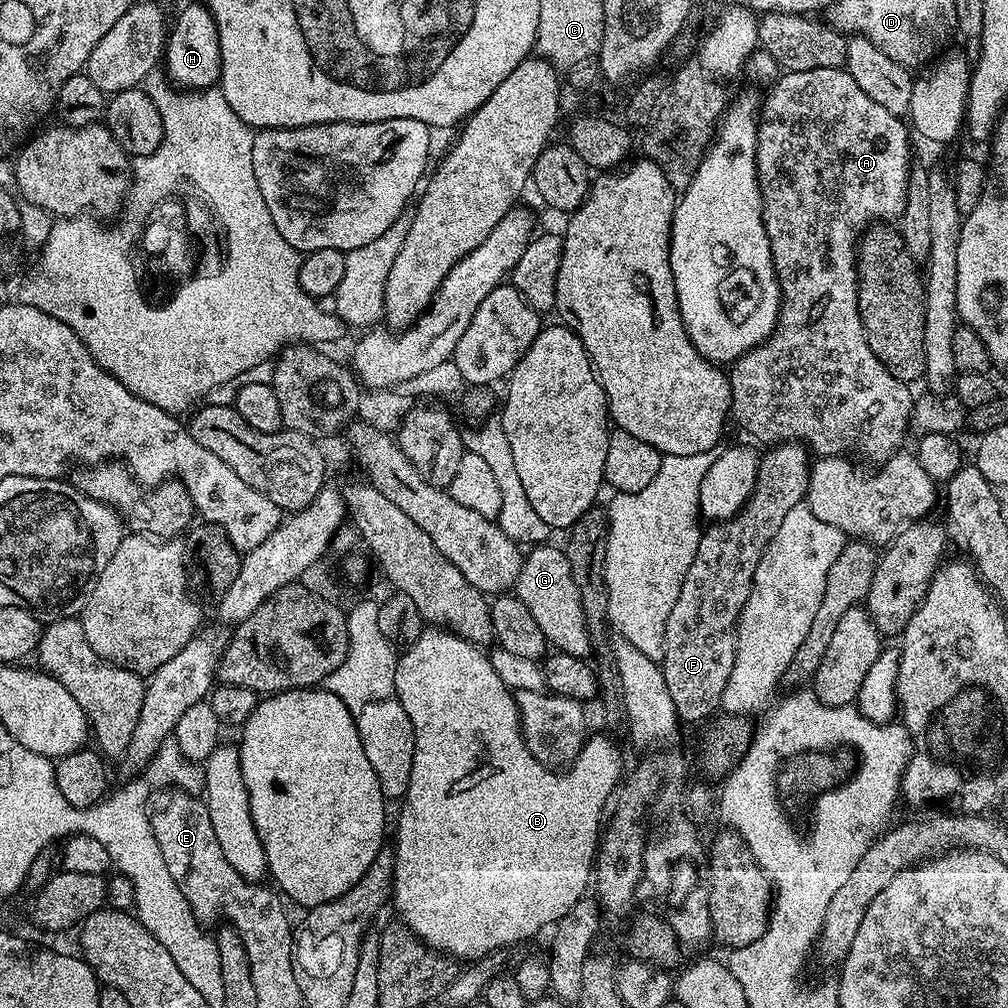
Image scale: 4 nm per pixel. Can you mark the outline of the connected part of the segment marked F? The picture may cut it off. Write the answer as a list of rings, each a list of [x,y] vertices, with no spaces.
[[[784,442],[765,452],[760,456],[754,490],[740,511],[727,522],[709,523],[701,531],[694,562],[678,590],[678,602],[666,618],[662,667],[681,721],[707,721],[721,707],[730,670],[734,670],[736,625],[752,593],[758,562],[786,514],[805,503],[808,494],[810,452],[803,443]]]

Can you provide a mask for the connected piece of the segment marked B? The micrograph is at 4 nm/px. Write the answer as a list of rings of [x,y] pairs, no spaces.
[[[425,630],[413,644],[407,645],[408,652],[399,657],[396,662],[395,699],[410,714],[410,722],[414,726],[416,749],[414,750],[414,766],[410,770],[410,786],[406,790],[400,812],[400,821],[396,824],[396,844],[394,851],[394,878],[390,889],[390,900],[400,911],[399,919],[429,948],[445,953],[464,962],[475,962],[483,957],[499,953],[499,948],[508,948],[519,940],[528,940],[536,936],[544,927],[555,925],[575,903],[586,896],[590,881],[594,876],[594,861],[596,850],[602,835],[602,820],[604,803],[609,803],[610,797],[617,791],[622,777],[625,775],[624,756],[620,748],[608,736],[587,737],[584,748],[576,756],[572,765],[559,775],[553,769],[547,768],[530,750],[520,733],[520,711],[516,705],[515,695],[494,674],[489,653],[483,647],[463,640],[447,630]]]

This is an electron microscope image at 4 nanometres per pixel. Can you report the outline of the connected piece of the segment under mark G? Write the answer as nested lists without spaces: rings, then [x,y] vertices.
[[[552,542],[535,545],[532,553],[524,556],[520,573],[516,579],[514,595],[526,602],[526,610],[534,617],[534,622],[546,634],[549,645],[555,651],[565,652],[571,656],[587,657],[594,644],[594,637],[586,630],[586,618],[582,614],[582,598],[570,570],[563,547],[555,548]]]

